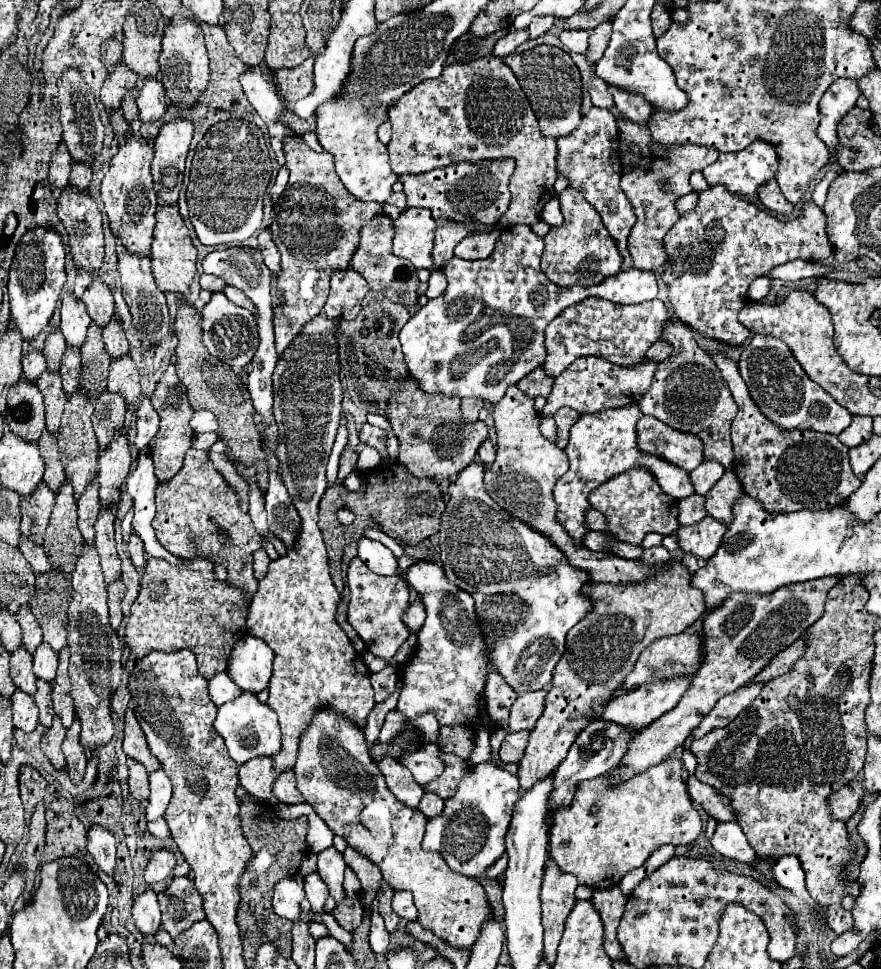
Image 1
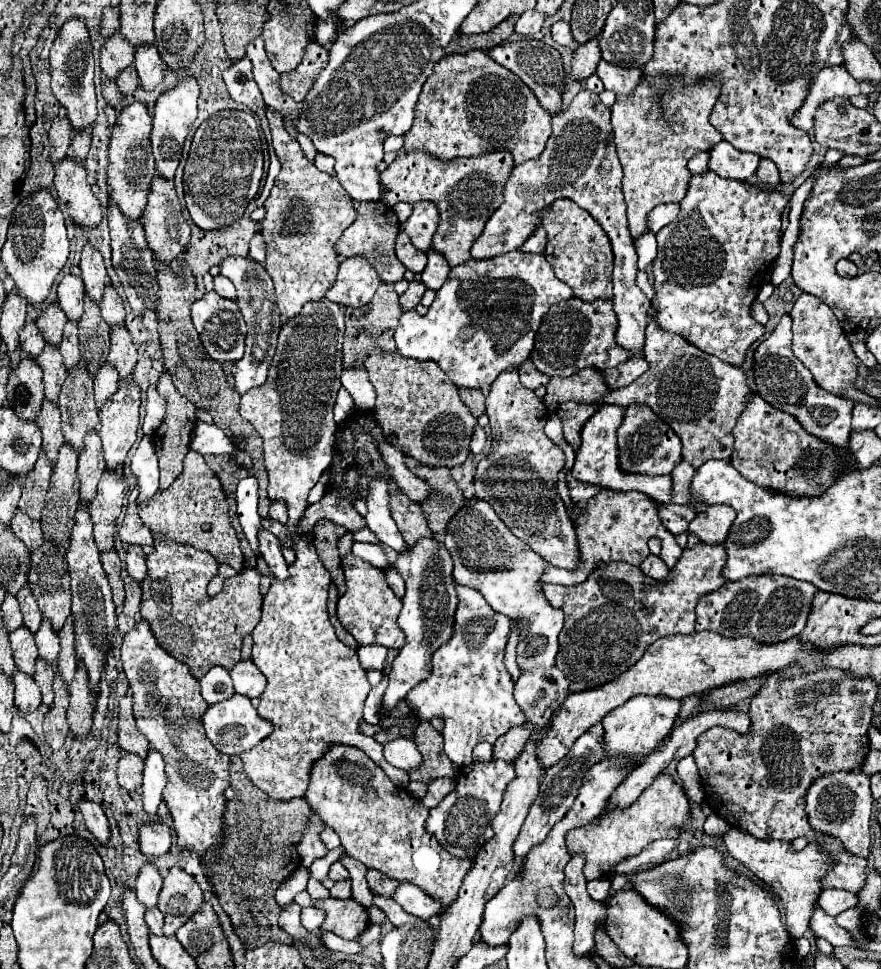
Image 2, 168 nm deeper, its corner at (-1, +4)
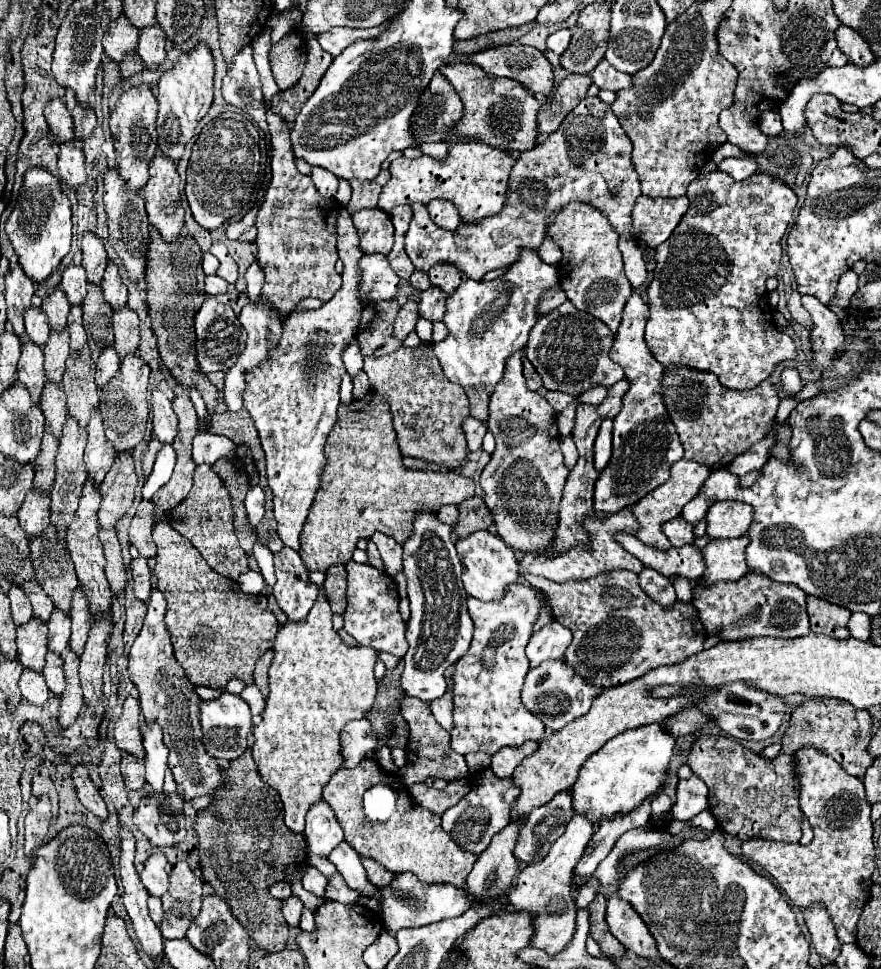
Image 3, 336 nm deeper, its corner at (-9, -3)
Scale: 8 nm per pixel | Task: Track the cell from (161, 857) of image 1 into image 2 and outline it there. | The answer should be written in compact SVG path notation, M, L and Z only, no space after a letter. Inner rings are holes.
M145 822L139 826L139 848L147 858L161 856L171 846L171 828L165 822Z

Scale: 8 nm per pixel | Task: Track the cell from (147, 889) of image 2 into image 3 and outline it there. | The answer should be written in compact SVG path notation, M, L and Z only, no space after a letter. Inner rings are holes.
M155 851L147 861L143 871L139 873L141 883L153 897L163 897L169 887L169 863L161 851Z

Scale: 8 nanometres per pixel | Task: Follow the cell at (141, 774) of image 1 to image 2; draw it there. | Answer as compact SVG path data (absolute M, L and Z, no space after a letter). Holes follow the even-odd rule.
M123 754L117 762L117 780L125 790L137 790L141 786L143 760L133 754Z

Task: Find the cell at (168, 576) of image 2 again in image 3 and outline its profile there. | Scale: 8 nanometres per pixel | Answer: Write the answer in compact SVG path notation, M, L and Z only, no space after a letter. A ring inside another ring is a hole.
M157 523L153 527L153 541L157 545L157 557L153 573L157 577L157 589L163 593L167 601L165 611L165 625L171 635L175 659L185 669L189 681L193 685L207 685L207 687L225 687L229 679L239 679L243 683L253 683L253 667L257 655L271 649L273 635L277 633L279 621L267 607L265 595L249 595L243 593L233 579L227 579L213 571L201 553L173 527L167 523Z

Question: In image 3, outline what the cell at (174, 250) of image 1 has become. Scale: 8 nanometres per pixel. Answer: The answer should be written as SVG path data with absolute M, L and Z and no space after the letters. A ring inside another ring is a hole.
M157 153L151 161L149 175L149 183L143 191L149 223L159 231L165 243L173 243L185 225L185 209L179 197L177 163Z

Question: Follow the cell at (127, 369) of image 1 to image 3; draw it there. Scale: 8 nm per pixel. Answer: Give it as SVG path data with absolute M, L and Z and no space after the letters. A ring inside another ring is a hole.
M125 307L123 311L113 311L113 331L115 331L113 347L119 359L125 359L127 355L135 355L141 341L137 313L131 311L129 307Z

